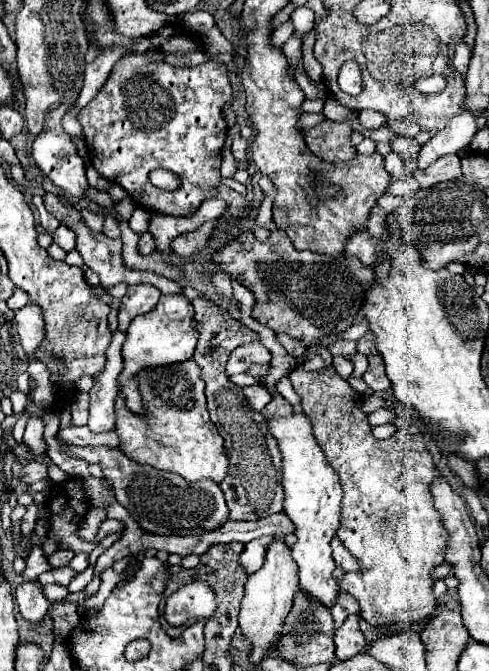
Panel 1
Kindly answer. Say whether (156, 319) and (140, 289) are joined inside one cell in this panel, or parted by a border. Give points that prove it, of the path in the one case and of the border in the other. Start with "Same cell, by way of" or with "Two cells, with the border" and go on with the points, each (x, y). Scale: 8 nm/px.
Two cells, with the border (126, 333), (131, 322), (137, 316), (155, 309), (162, 295)

